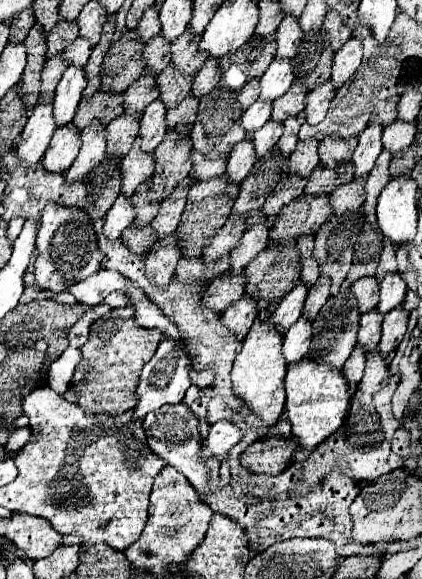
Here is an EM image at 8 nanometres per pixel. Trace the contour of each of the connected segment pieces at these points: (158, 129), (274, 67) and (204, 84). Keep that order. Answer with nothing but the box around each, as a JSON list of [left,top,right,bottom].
[[139,99,165,153],[259,61,295,101],[191,59,221,99]]

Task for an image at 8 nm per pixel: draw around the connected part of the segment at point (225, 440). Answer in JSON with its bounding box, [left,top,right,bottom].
[203,421,241,455]

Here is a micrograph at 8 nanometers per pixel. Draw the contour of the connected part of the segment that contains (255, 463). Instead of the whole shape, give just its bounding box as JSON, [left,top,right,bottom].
[239,437,297,475]

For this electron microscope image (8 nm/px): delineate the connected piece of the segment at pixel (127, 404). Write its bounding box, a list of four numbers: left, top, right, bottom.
[69,307,163,415]

